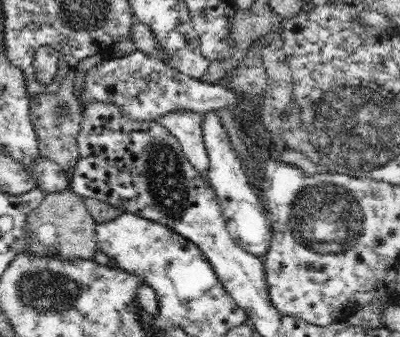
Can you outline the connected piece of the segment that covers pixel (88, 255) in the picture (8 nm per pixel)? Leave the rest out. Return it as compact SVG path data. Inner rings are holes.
M71 188L58 193L46 193L42 204L28 216L26 229L29 246L25 252L31 256L60 256L63 260L94 260L99 251L95 241L96 225L83 197Z

